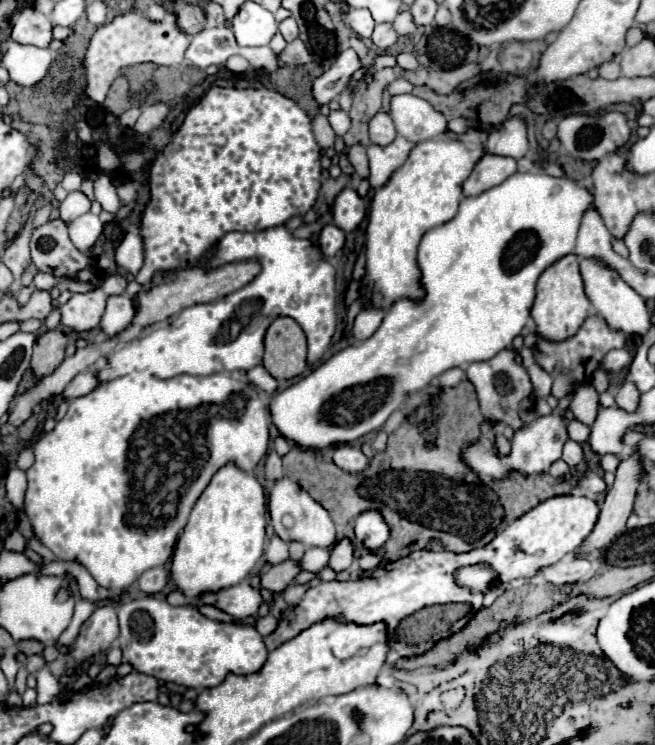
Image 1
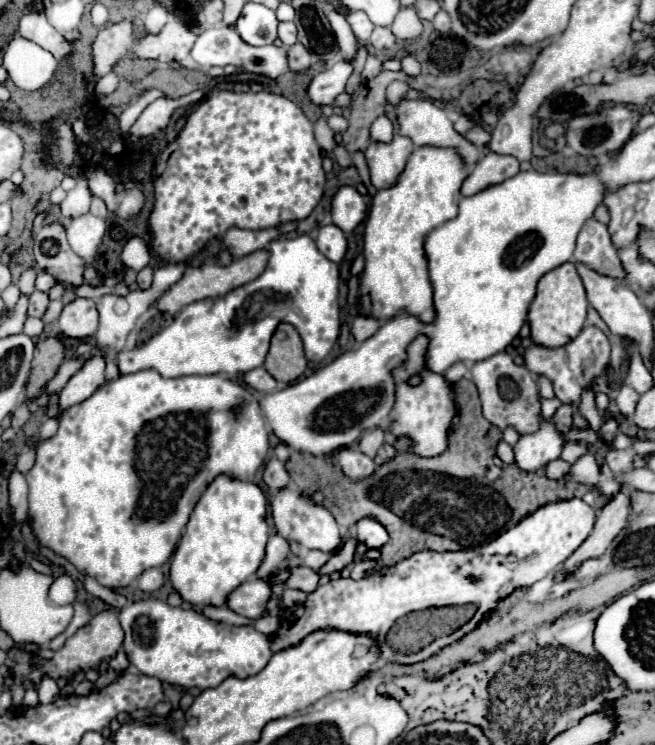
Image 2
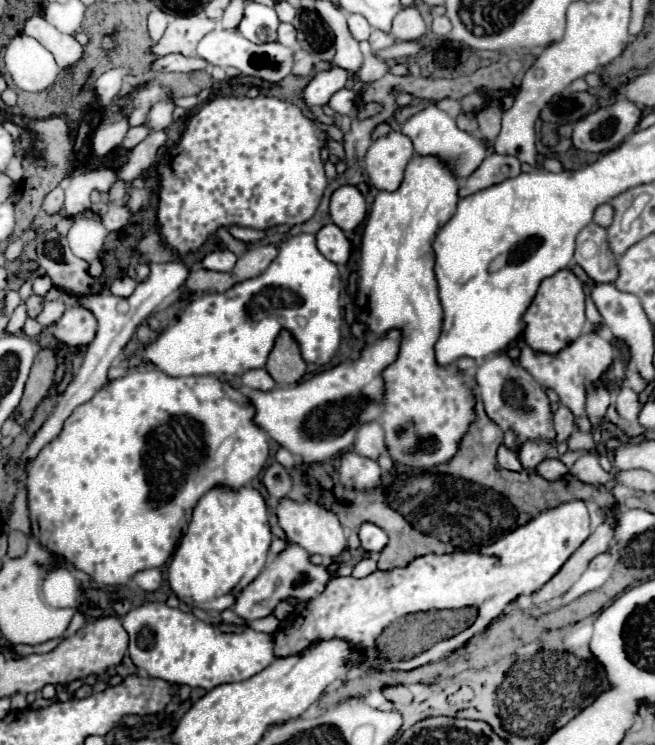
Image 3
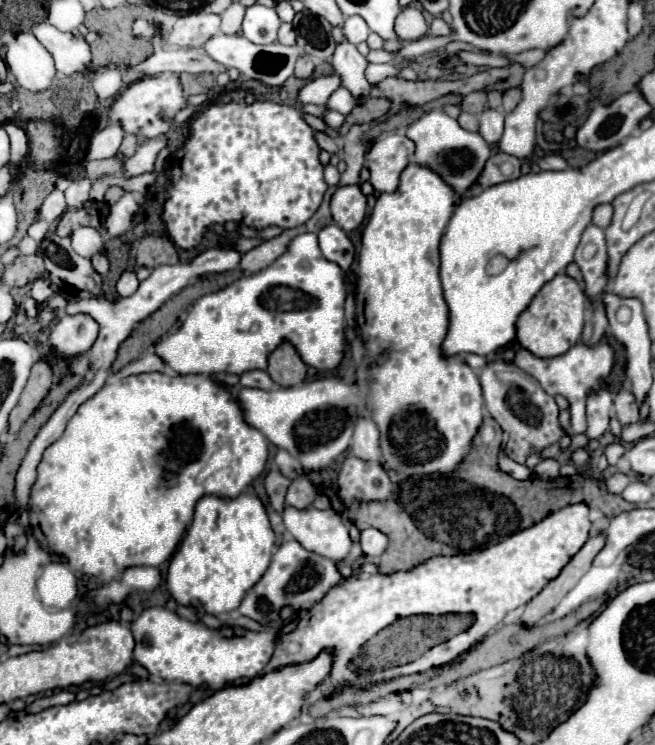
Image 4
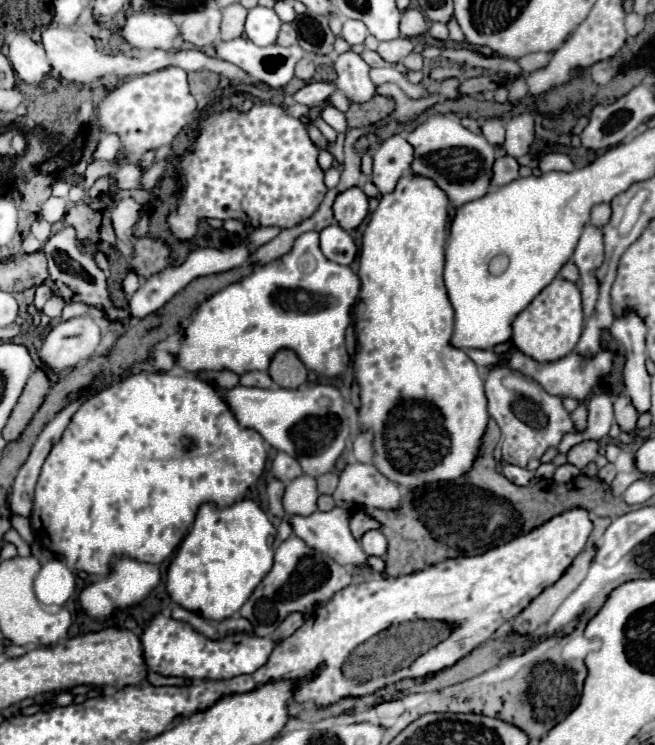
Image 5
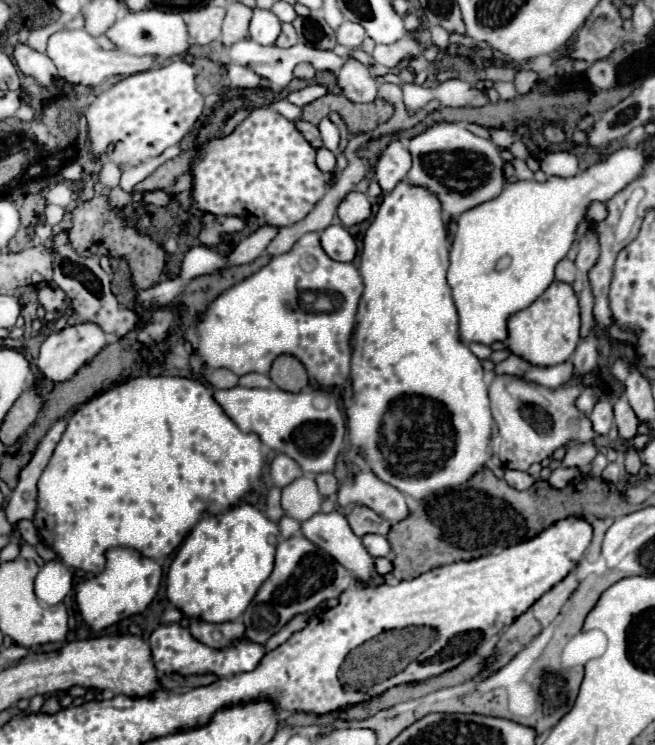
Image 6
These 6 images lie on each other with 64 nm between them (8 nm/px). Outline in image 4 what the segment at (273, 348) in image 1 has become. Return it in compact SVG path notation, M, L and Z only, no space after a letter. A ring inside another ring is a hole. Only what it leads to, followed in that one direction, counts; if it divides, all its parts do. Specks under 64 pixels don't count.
M284 342L270 354L268 374L278 386L296 386L306 378L306 364L300 360L294 346Z

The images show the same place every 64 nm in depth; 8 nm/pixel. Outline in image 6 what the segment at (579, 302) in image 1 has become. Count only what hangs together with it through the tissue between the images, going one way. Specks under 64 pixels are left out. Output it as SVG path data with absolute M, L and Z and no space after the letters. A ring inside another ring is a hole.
M552 282L546 292L526 310L520 310L508 318L506 348L536 366L556 366L568 362L580 342L580 312L578 296L570 284Z

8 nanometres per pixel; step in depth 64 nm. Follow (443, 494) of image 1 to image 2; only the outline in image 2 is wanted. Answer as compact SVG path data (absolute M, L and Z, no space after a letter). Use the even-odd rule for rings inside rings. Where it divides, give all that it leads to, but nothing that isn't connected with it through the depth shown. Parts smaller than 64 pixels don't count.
M464 378L464 380L456 382L454 390L456 390L456 406L460 410L460 416L454 420L454 434L450 438L448 452L444 452L444 456L420 458L420 456L408 452L408 446L410 446L408 440L396 440L394 448L398 450L398 456L394 460L388 460L388 464L380 466L374 472L374 476L370 476L368 480L360 480L360 482L348 480L344 476L344 472L340 468L336 468L332 462L324 462L322 458L314 458L314 456L308 456L302 452L292 452L290 460L286 462L286 468L290 472L292 482L306 496L310 496L318 504L324 504L326 508L338 508L338 516L336 516L338 524L352 526L360 518L374 518L388 530L390 542L382 548L382 558L380 558L384 566L394 566L396 562L410 558L412 554L416 554L420 550L428 550L430 534L450 538L464 548L474 548L476 544L482 544L482 542L494 538L498 534L500 524L504 528L512 518L512 508L508 504L508 500L512 500L512 496L516 496L520 502L526 502L524 508L520 508L520 518L524 518L526 514L536 512L544 504L550 504L556 500L570 500L576 494L582 496L584 492L588 492L588 488L574 482L572 476L566 476L562 480L548 480L544 476L544 472L542 474L540 472L530 474L530 472L522 472L520 468L506 468L504 472L510 472L510 478L498 478L498 480L494 480L494 486L488 486L486 484L488 464L486 464L486 450L484 448L490 444L490 446L494 446L494 452L496 452L496 444L490 438L492 424L482 416L480 398L478 398L474 382Z

